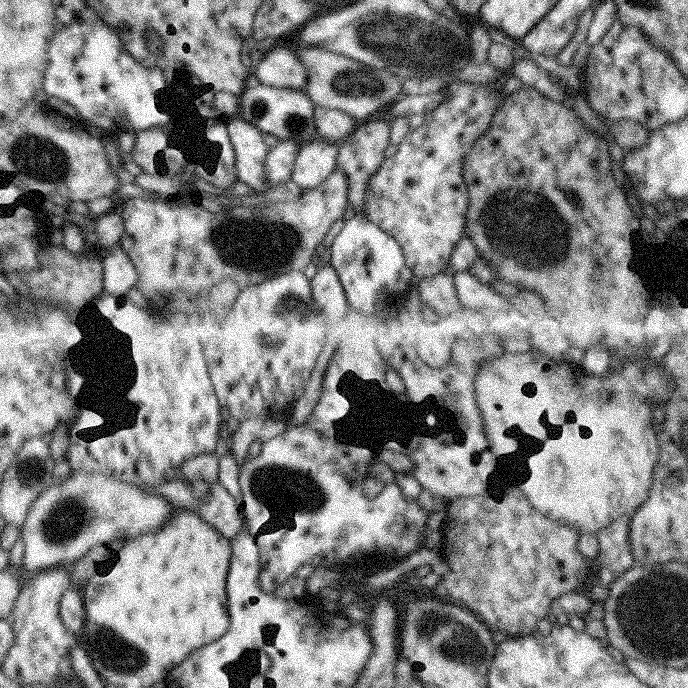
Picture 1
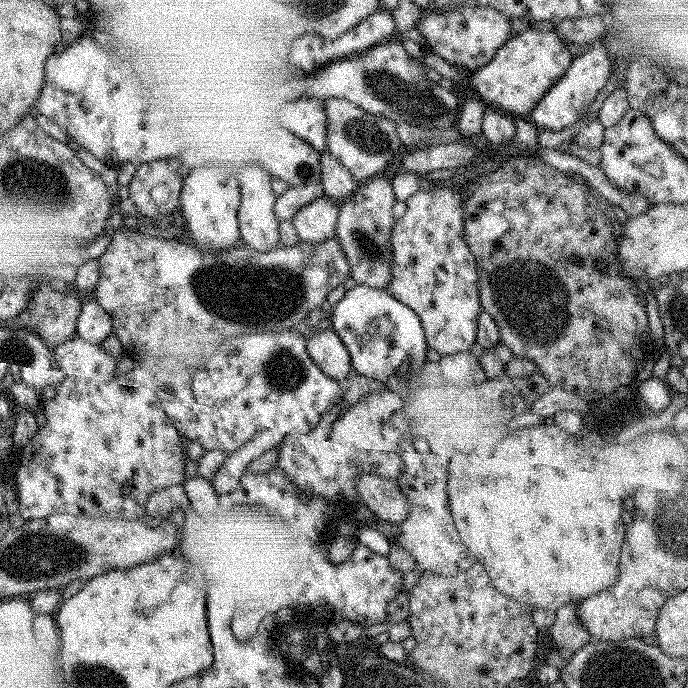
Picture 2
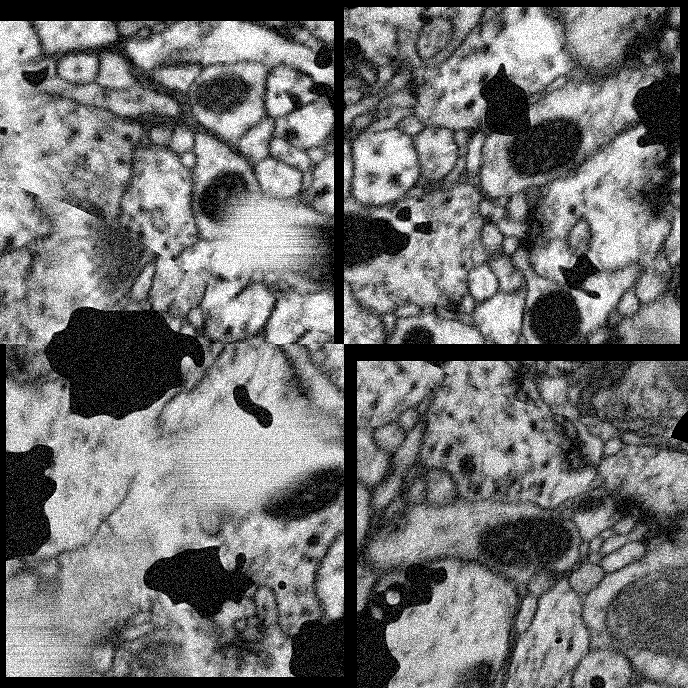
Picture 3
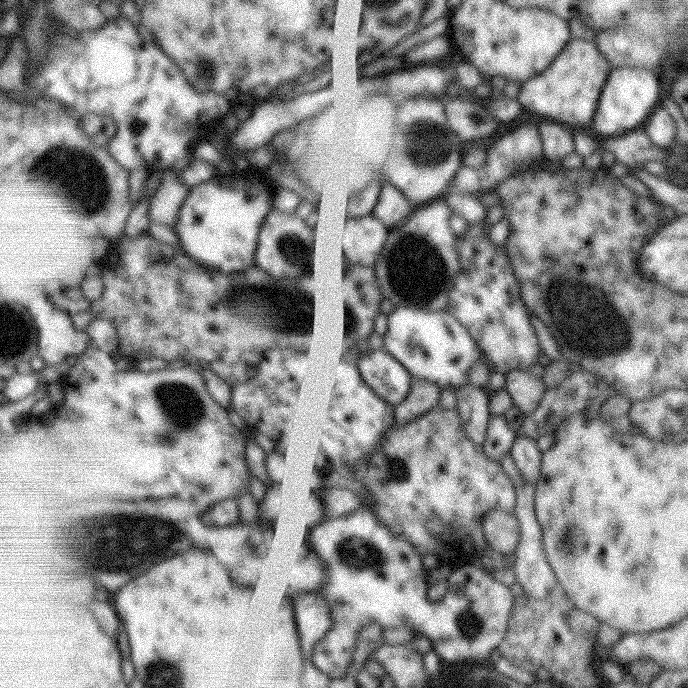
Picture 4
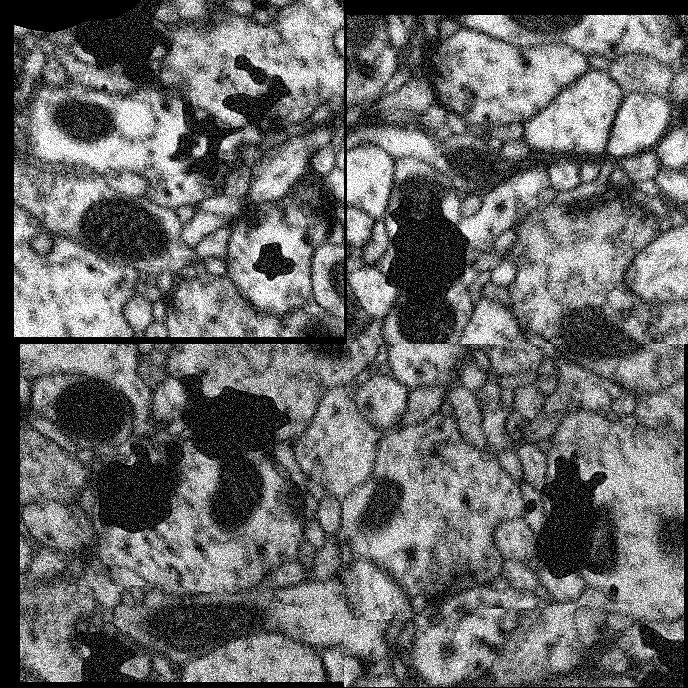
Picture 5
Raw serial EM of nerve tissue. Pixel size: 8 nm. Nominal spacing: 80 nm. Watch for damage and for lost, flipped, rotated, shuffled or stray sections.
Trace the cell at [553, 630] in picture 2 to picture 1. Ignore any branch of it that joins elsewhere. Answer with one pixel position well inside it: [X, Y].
[613, 554]

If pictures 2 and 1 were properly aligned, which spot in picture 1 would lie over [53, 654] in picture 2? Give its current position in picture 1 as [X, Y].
[81, 633]

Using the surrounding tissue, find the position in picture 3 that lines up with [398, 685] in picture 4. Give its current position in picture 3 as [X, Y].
[234, 636]

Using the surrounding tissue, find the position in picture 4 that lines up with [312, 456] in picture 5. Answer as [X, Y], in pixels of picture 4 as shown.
[261, 406]

